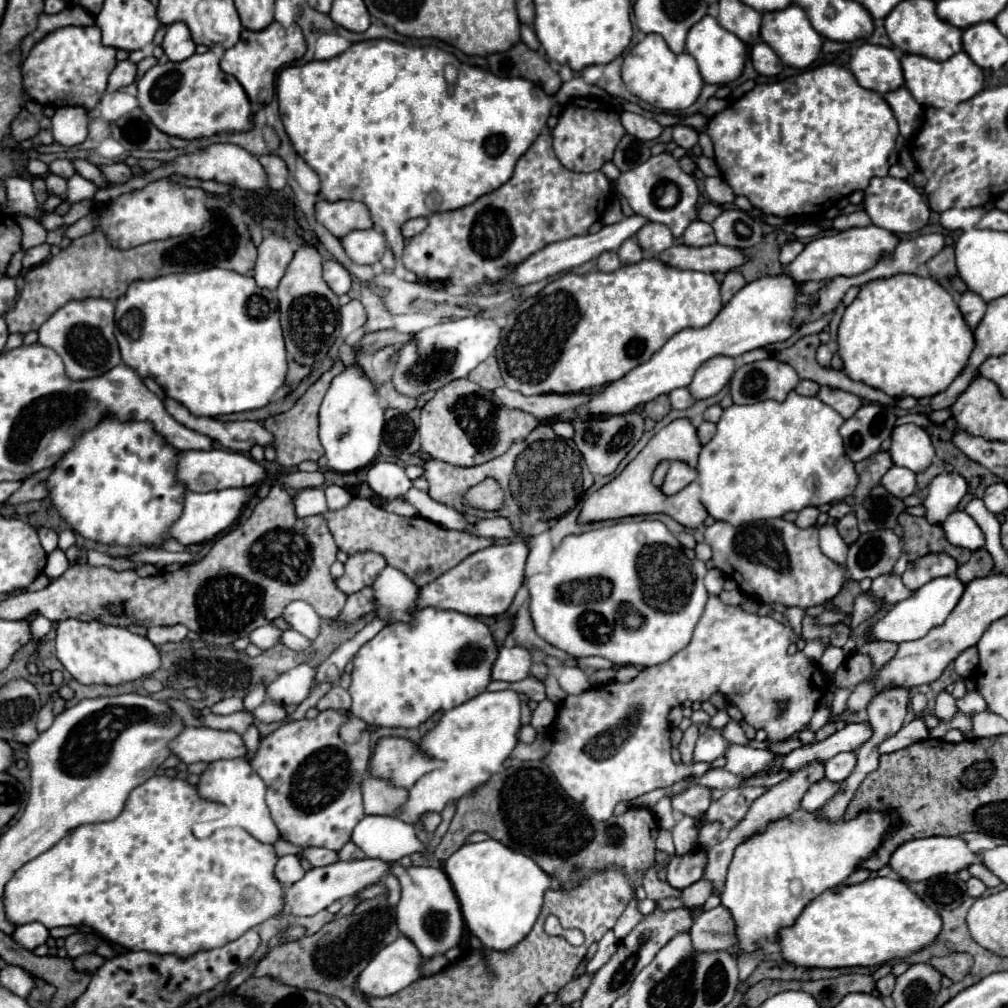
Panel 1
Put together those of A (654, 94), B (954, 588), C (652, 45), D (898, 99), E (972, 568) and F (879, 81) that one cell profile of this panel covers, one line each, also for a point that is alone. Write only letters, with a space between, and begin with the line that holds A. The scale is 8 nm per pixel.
A C
B
D
E
F

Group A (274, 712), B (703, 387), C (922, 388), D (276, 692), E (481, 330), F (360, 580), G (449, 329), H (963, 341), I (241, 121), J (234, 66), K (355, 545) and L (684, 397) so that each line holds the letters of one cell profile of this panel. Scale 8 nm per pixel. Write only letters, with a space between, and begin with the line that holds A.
A
B
C H
D
E G
F
I
J
K
L

